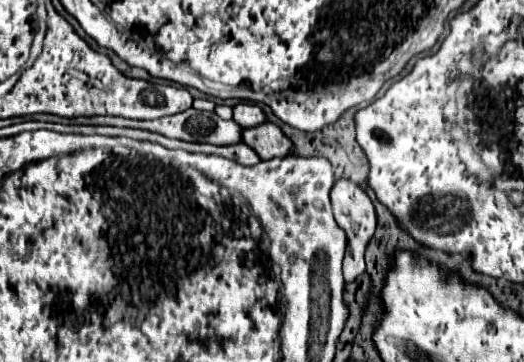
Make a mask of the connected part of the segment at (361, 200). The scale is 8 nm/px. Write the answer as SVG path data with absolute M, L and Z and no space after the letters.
M339 179L333 185L333 189L331 189L331 203L333 203L335 221L347 233L347 253L345 253L345 259L343 259L343 275L345 277L359 277L365 271L365 261L363 261L365 245L367 245L369 237L373 237L375 225L377 225L373 203L371 203L371 199L367 197L367 193L363 189L359 189L355 183L351 183L347 179Z

